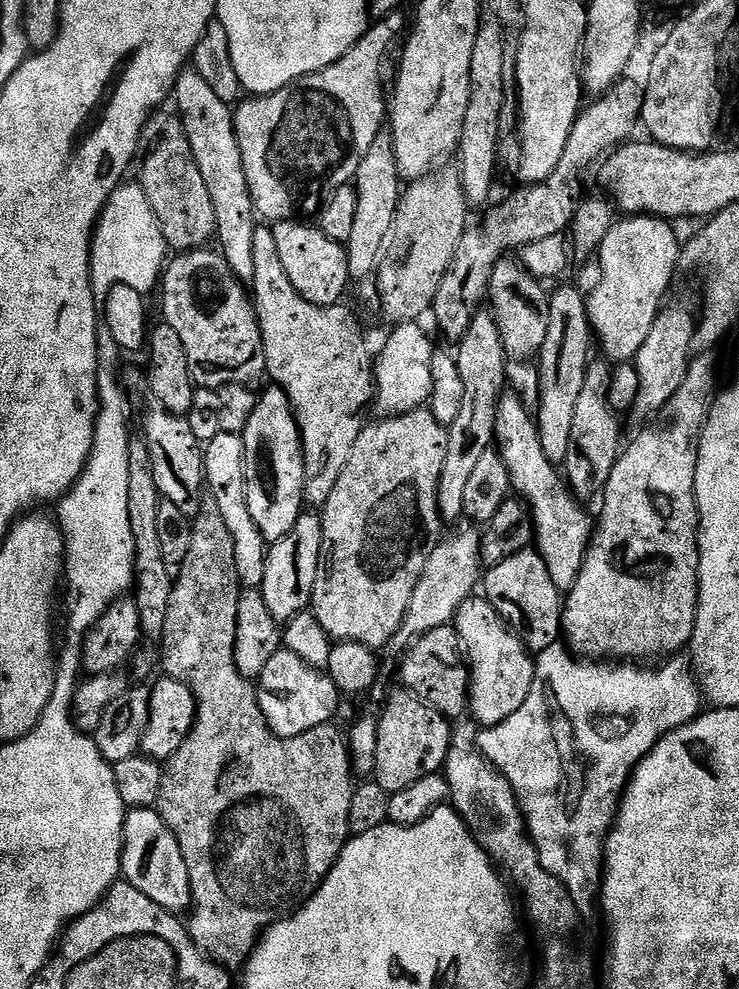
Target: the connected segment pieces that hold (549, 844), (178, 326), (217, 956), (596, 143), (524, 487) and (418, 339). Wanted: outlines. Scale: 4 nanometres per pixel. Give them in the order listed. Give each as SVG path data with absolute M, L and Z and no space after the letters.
M557 642L535 657L534 682L522 707L510 714L506 722L483 729L476 740L480 755L485 756L516 791L516 801L542 866L566 886L581 917L588 918L592 907L595 904L597 907L604 879L604 842L616 822L620 798L633 768L654 750L665 734L689 724L702 711L702 693L694 669L687 659L680 659L684 658L668 658L659 666L597 662L573 654L563 643Z
M215 247L194 248L173 255L162 273L158 285L159 296L160 304L164 307L163 323L171 326L178 338L182 338L193 385L219 390L231 384L252 386L255 385L255 380L265 379L268 367L255 303L249 289L240 283L234 270L230 270L224 255Z
M205 495L200 501L199 514L192 520L190 551L186 553L186 562L182 562L180 572L174 578L170 606L166 610L166 626L162 633L162 639L164 639L163 675L174 678L190 688L196 699L196 721L186 742L182 742L180 749L163 765L160 797L157 798L154 807L174 834L174 838L182 850L186 870L190 874L192 906L190 915L187 917L189 920L186 920L188 936L196 948L203 952L209 960L215 960L217 964L229 970L235 970L236 967L239 969L247 964L248 957L252 955L252 950L256 947L262 933L278 921L291 916L296 909L306 903L332 872L337 858L350 840L348 819L350 818L350 798L354 787L352 765L348 757L348 742L345 733L339 732L335 723L323 724L310 730L305 736L295 736L294 738L275 736L268 729L266 718L256 701L257 685L246 679L234 662L234 642L238 634L238 602L241 591L238 566L234 562L234 538L230 538L230 530L222 519L222 510L218 510L212 495Z
M621 79L603 96L593 99L593 104L589 108L587 105L576 117L570 130L570 138L566 142L566 150L562 150L562 158L550 178L540 184L525 187L525 192L510 197L497 208L489 207L484 221L477 228L475 225L465 232L462 242L458 242L458 250L454 250L454 258L446 270L446 278L442 278L442 286L438 286L438 294L430 313L431 319L436 319L436 324L446 339L459 342L466 330L470 330L470 322L485 303L494 266L511 253L508 252L511 248L522 250L542 238L569 231L576 208L582 201L580 191L584 188L584 171L620 145L629 143L633 139L632 131L641 123L644 89L639 83L636 85L628 79Z
M515 394L501 395L500 402L496 405L494 444L510 474L511 491L523 501L531 515L535 551L546 562L546 570L550 570L554 586L561 594L566 594L576 584L584 565L588 543L592 540L594 531L593 513L591 516L584 509L587 507L572 495L557 465L546 458L540 431L530 415L529 405Z
M409 322L397 324L391 330L388 341L384 344L380 356L375 357L374 371L376 374L376 395L374 397L374 408L380 411L381 417L401 416L407 412L412 412L415 408L423 408L432 396L432 353L434 345L428 337L428 332L423 328L423 323Z

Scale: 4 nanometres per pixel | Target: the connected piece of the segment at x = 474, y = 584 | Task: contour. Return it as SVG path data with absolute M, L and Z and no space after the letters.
M468 522L461 523L456 530L453 536L445 535L428 553L424 573L422 578L418 578L418 586L414 586L406 618L396 631L396 637L390 645L391 651L403 653L418 637L425 636L430 630L438 630L442 626L452 624L462 602L466 602L469 596L477 591L482 580L480 532Z

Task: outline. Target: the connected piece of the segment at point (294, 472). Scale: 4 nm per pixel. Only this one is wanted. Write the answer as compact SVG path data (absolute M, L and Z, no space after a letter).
M269 387L269 392L260 392L254 414L250 414L250 422L246 422L243 430L244 438L244 477L246 478L246 502L250 506L250 518L258 526L265 541L281 540L298 522L304 503L304 451L300 440L300 427L296 421L296 413L292 411L290 402L281 388Z

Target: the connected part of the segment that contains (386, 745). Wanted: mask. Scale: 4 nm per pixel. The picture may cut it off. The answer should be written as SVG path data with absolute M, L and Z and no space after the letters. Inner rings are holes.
M407 690L393 691L383 705L378 726L378 754L376 755L375 783L382 786L389 794L406 790L406 786L414 786L427 776L435 776L443 769L448 760L449 752L453 751L452 728L447 716L434 710L430 704L424 703L418 696L413 696Z

